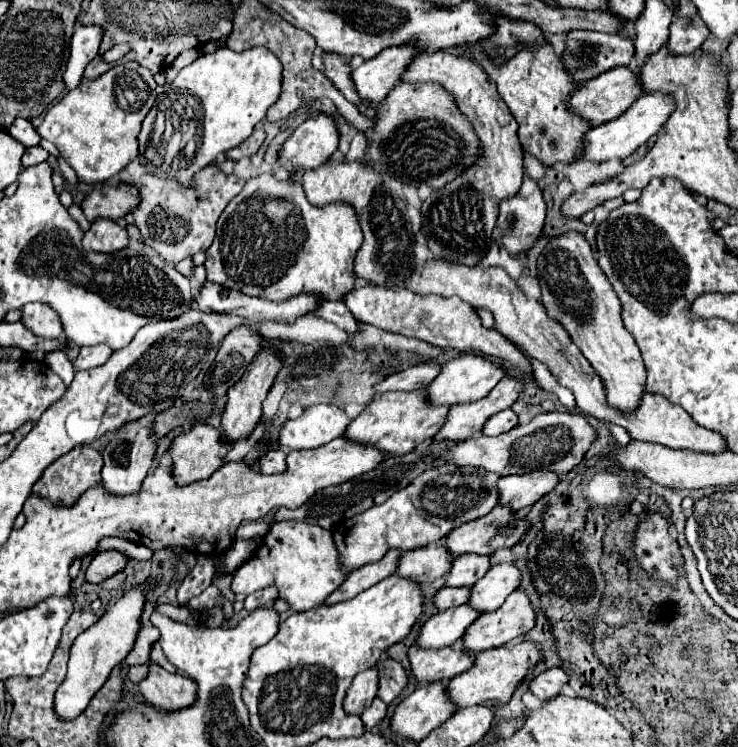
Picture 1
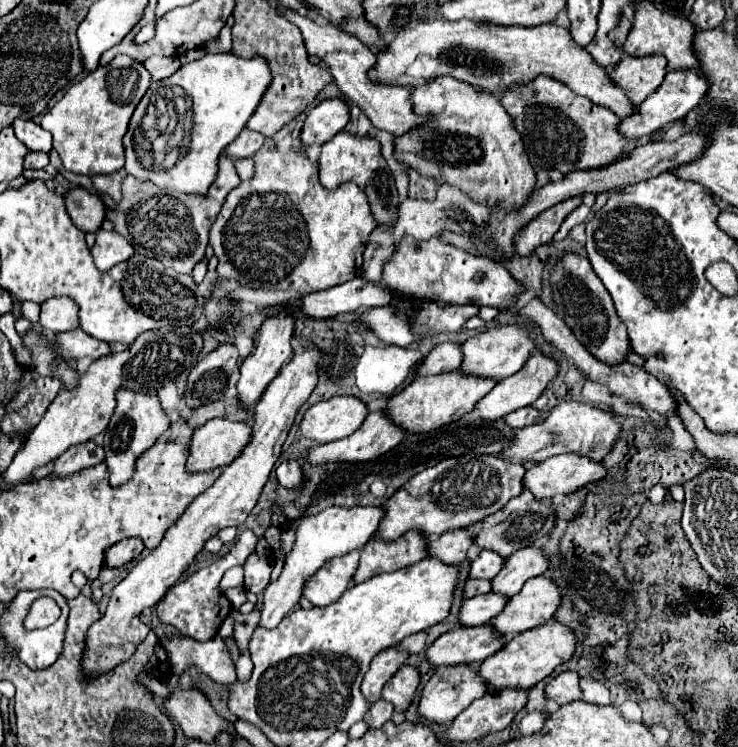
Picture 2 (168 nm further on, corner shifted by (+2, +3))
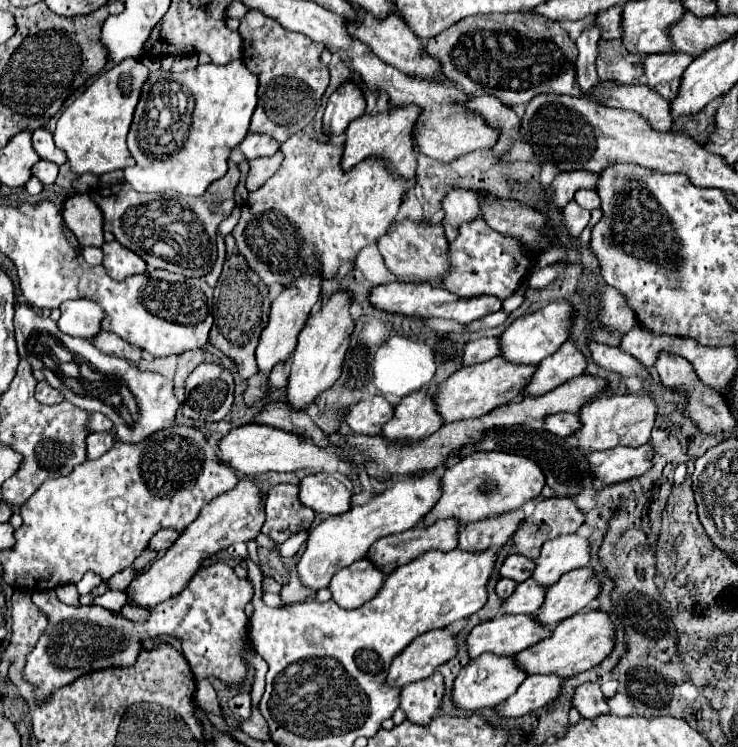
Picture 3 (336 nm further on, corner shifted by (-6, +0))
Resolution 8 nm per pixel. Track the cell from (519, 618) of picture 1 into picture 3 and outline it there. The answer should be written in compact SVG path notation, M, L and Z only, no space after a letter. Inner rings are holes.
M589 567L565 573L555 585L547 587L543 607L535 619L545 627L555 627L563 619L585 609L599 593L599 581Z

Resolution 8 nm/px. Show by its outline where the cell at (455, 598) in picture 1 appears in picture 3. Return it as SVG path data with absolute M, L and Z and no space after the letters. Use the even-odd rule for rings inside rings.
M499 579L497 585L495 585L495 593L499 595L499 599L507 599L513 593L515 587L517 587L515 581L511 581L511 579Z

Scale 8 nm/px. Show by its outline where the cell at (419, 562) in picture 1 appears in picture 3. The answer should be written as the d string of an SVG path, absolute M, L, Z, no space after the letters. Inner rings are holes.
M517 509L483 521L469 523L461 527L457 547L461 551L487 551L487 549L497 551L511 539L523 517L525 517L523 509Z

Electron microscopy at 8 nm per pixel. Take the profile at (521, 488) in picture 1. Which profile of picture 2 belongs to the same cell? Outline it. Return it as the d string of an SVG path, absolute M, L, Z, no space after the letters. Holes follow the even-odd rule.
M561 454L527 470L523 482L525 490L535 492L539 500L545 500L571 494L605 476L607 468L601 462L593 462L579 454Z

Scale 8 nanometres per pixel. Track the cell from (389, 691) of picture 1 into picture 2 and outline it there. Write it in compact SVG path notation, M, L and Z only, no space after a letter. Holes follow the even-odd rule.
M405 664L383 688L383 698L387 702L391 702L395 706L397 712L405 712L413 698L415 698L415 692L419 688L419 680L421 680L421 674L417 668Z

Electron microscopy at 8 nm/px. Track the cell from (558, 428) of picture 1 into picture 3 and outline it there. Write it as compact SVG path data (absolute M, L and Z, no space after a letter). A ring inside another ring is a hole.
M603 395L587 405L581 407L579 411L579 421L581 429L573 435L577 439L579 451L585 455L601 449L611 449L617 445L623 447L639 447L649 441L653 423L655 423L657 407L649 397L639 397L639 395Z

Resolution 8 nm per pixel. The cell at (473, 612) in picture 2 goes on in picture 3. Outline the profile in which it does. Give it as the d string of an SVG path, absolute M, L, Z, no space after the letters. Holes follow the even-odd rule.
M527 579L515 587L515 595L501 603L505 615L533 615L543 603L545 589L539 587L533 579Z

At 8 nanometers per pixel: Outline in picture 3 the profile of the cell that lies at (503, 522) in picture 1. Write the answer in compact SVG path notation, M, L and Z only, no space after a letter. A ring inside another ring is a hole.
M549 497L535 505L535 511L525 517L523 525L513 535L515 553L527 559L537 559L545 541L559 535L575 533L583 525L583 515L569 497Z

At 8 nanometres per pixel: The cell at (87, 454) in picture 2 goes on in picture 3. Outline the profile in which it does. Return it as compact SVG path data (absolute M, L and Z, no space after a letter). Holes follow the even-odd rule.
M91 433L85 439L87 443L87 459L99 459L113 447L113 435L111 433Z

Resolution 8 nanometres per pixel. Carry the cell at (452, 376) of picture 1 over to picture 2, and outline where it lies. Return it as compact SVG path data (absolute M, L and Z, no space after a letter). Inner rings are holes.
M521 324L491 326L489 330L469 338L463 344L463 356L465 358L463 358L463 364L461 364L459 370L463 374L489 376L489 378L495 378L495 380L503 380L503 378L515 374L517 370L521 370L533 350L535 350L535 342L533 342L527 326L521 326Z

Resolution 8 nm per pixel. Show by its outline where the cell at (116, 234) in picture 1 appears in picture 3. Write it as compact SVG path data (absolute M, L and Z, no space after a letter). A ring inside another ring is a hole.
M119 241L103 243L103 253L105 253L103 267L107 269L109 277L113 277L115 281L123 281L129 275L143 273L147 267L137 253L123 247Z

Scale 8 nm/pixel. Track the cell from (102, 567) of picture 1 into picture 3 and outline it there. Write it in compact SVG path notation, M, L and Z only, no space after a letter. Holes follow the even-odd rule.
M163 529L163 531L157 531L153 537L151 537L151 543L147 545L149 551L165 551L167 547L173 545L173 541L179 537L177 531L171 531L171 529Z

